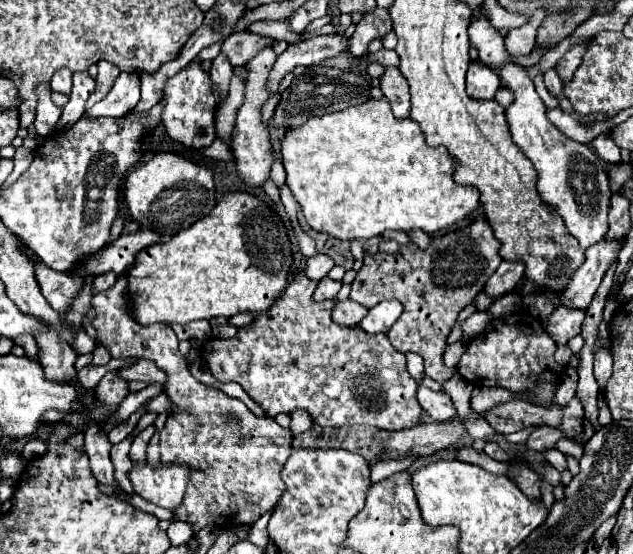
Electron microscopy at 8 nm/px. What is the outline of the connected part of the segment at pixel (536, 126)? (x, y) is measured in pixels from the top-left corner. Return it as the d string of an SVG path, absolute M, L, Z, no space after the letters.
M477 16L469 28L469 44L477 48L479 60L497 72L505 88L513 94L513 104L505 108L505 118L513 136L513 142L533 162L539 184L537 190L555 214L565 220L567 230L579 240L581 248L587 250L593 242L599 242L607 234L607 210L609 210L609 180L605 164L597 154L581 142L567 138L555 124L547 120L547 106L535 92L527 68L513 62L513 56L505 48L505 36L485 18Z

